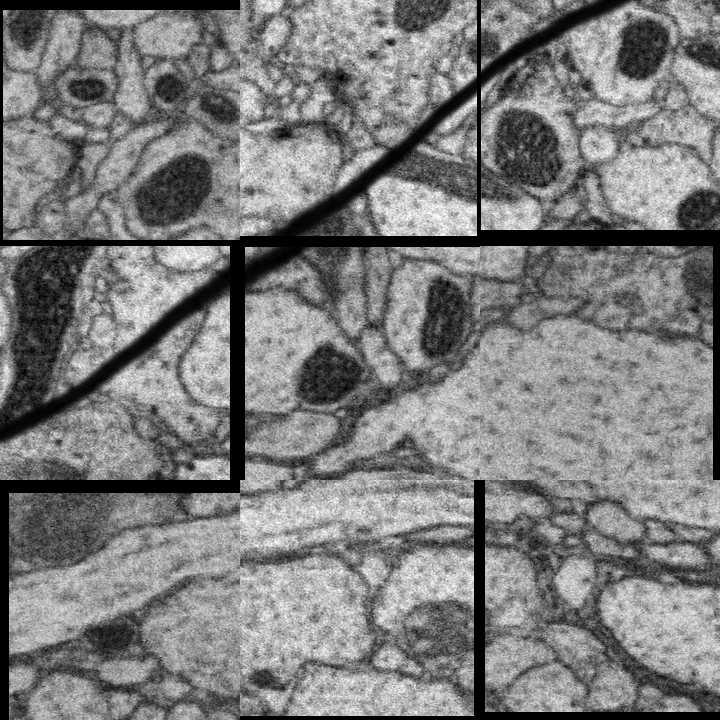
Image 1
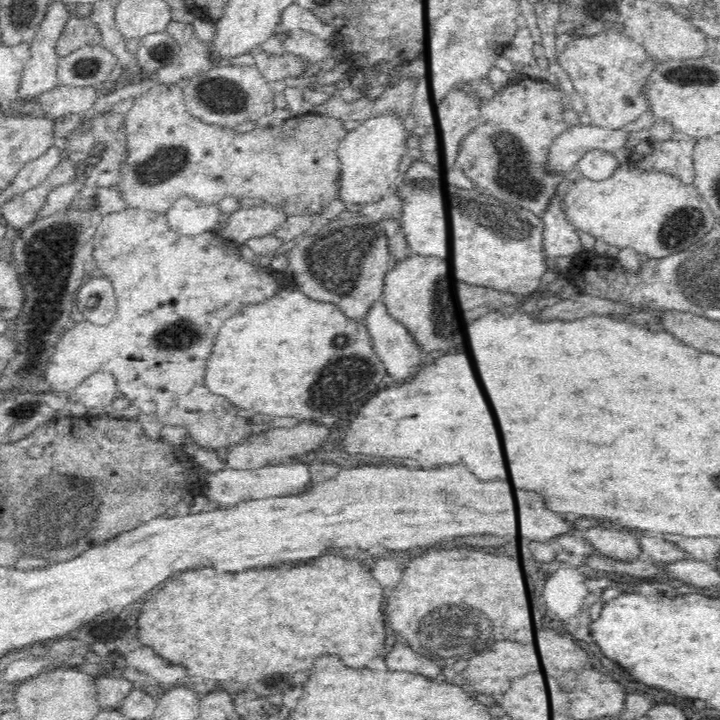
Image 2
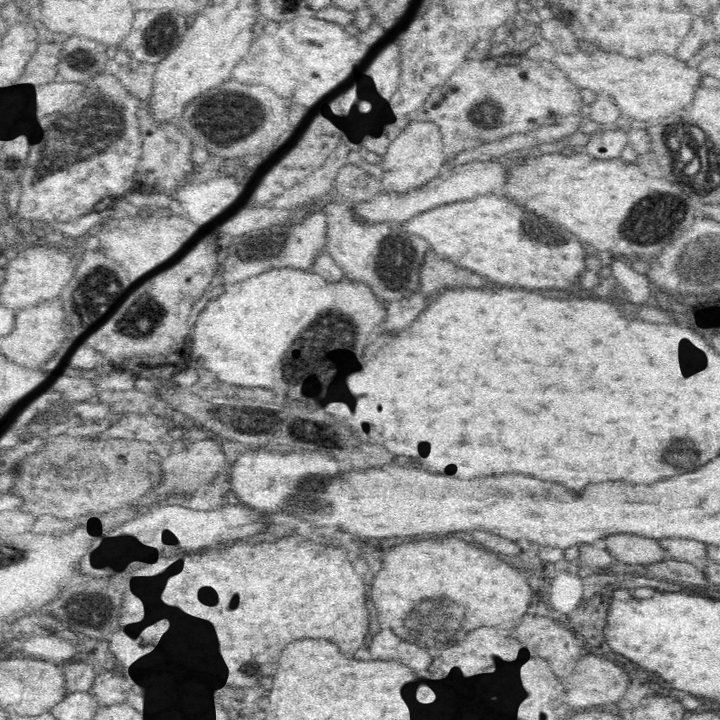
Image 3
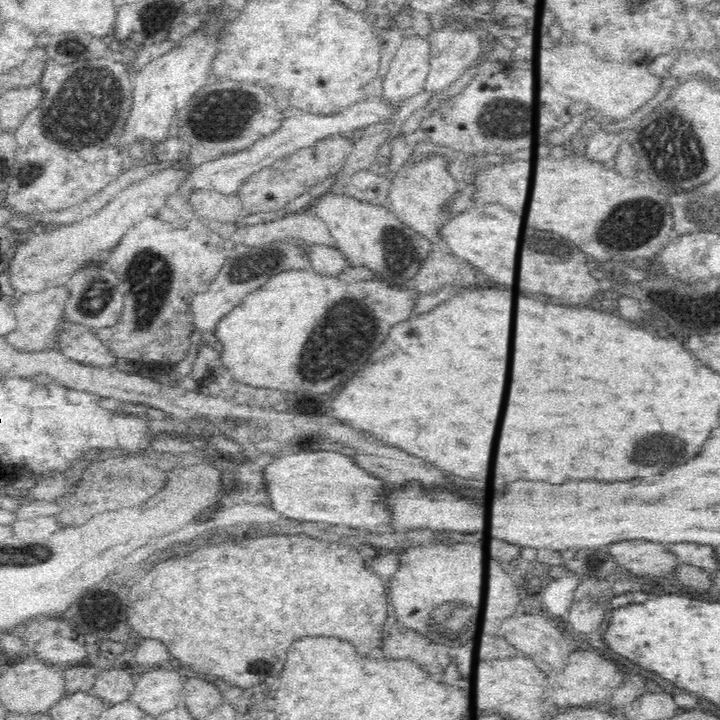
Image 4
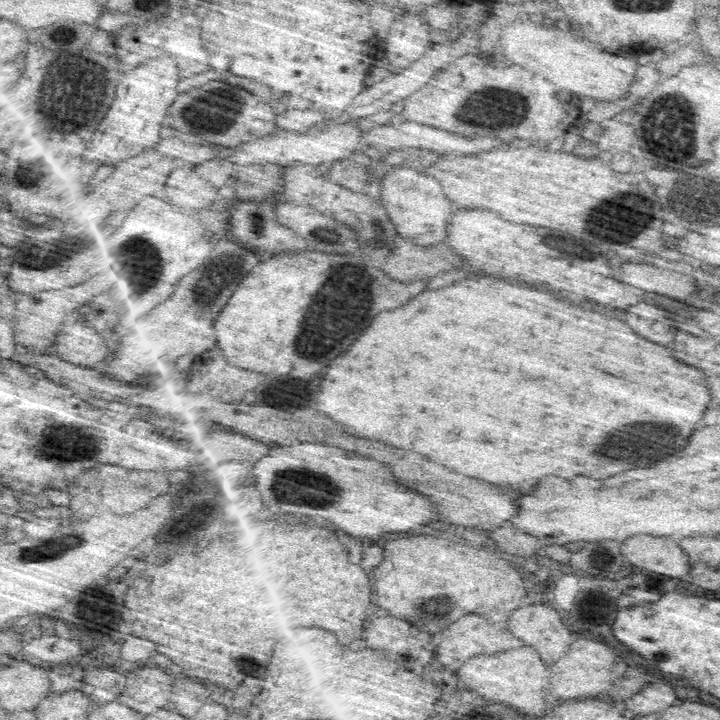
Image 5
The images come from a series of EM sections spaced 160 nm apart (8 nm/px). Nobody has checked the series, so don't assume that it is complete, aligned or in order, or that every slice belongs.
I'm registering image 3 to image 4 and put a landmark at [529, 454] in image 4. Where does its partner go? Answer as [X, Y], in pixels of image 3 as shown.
[537, 450]

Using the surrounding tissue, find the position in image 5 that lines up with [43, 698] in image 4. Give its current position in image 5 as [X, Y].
[42, 703]

